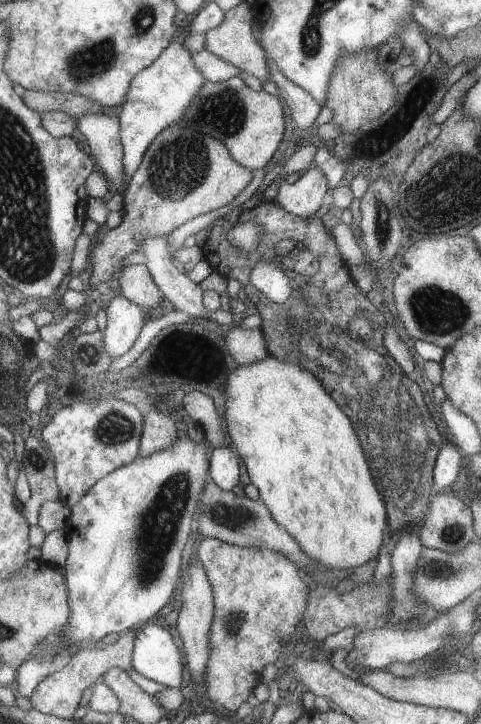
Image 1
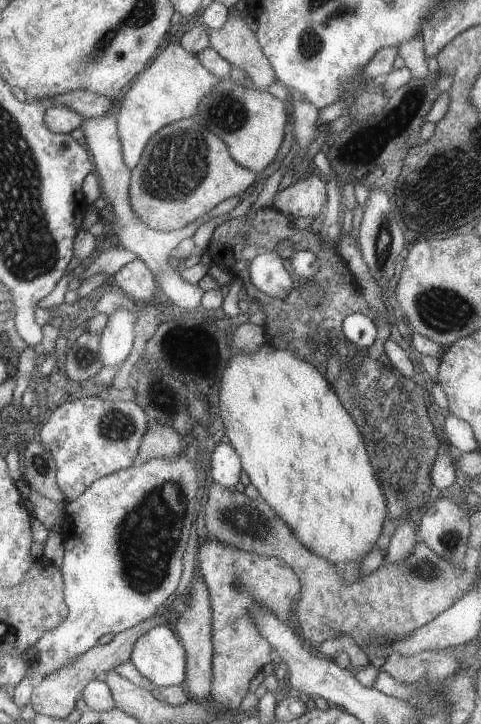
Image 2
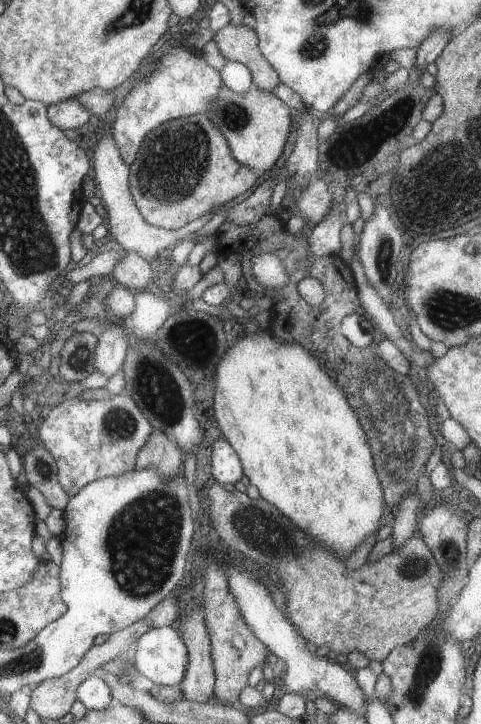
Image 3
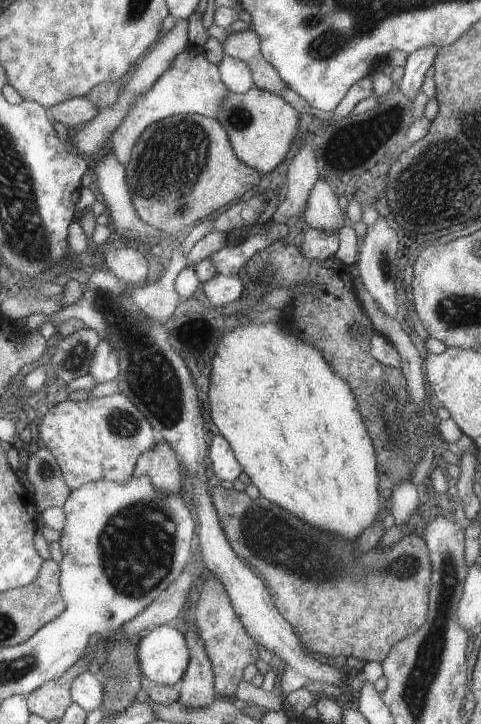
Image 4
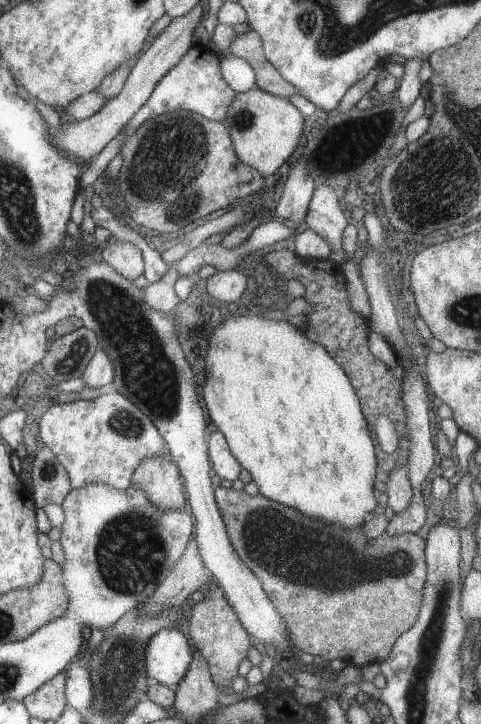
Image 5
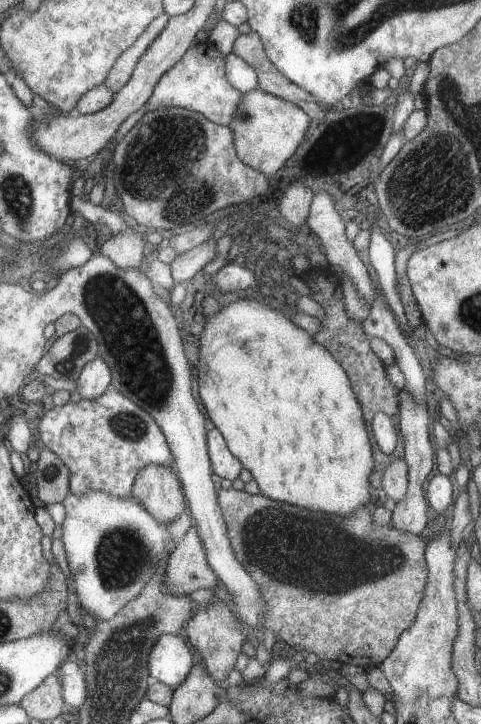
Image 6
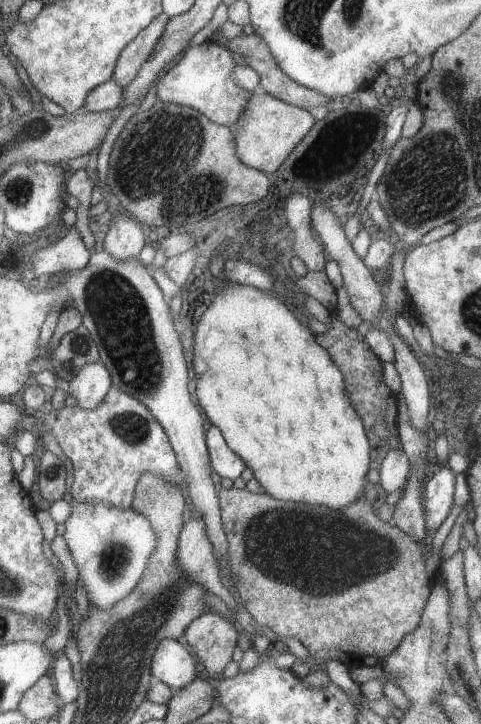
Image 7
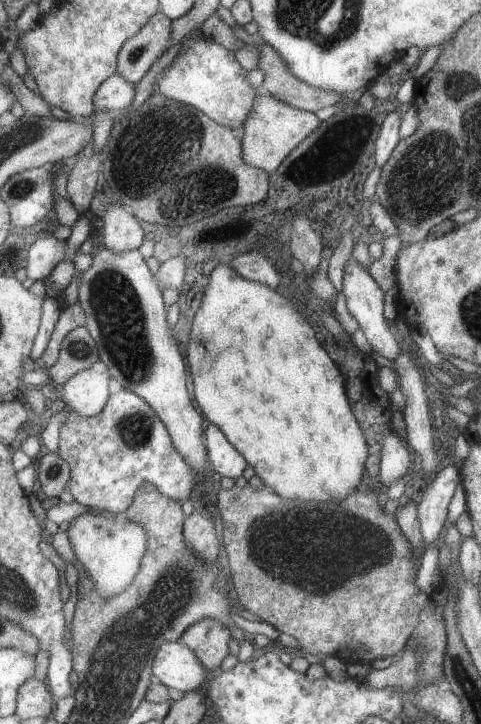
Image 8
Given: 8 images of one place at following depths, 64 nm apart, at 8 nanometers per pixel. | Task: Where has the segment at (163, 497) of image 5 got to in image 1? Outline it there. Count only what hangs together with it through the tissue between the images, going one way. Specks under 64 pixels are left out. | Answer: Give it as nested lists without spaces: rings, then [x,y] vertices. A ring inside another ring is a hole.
[[[154,409],[143,415],[145,420],[143,421],[139,457],[165,450],[177,440],[177,430],[175,430],[171,417],[169,414],[163,414],[162,411]]]

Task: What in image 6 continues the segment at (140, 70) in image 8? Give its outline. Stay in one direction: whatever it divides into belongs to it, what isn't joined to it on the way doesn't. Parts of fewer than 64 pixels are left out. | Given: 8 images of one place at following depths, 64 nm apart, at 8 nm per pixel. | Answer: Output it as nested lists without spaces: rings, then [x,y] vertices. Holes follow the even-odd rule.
[[[163,12],[147,25],[142,36],[114,62],[113,68],[107,73],[106,80],[102,83],[105,88],[109,88],[115,94],[127,82],[131,72],[133,72],[135,62],[139,60],[139,56],[145,52],[145,49],[155,40],[161,30],[165,28],[169,17],[167,13]]]

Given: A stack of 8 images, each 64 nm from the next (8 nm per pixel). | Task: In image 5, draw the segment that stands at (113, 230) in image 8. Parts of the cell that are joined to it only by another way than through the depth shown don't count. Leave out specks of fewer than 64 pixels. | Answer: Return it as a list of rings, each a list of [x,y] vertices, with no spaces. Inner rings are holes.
[[[115,241],[101,249],[100,257],[127,280],[133,281],[143,274],[144,266],[139,243]]]

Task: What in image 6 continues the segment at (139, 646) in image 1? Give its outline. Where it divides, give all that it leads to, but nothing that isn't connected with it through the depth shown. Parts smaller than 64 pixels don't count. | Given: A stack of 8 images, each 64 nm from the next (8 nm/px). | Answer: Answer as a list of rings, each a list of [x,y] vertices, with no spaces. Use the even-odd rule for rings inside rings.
[[[163,634],[151,646],[149,674],[155,680],[175,689],[186,680],[192,668],[191,652],[179,634]]]

